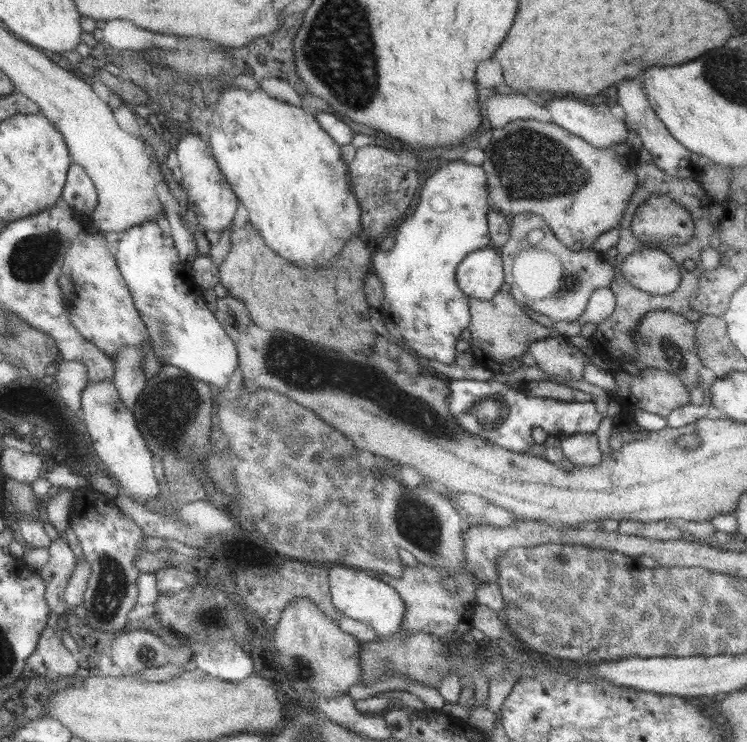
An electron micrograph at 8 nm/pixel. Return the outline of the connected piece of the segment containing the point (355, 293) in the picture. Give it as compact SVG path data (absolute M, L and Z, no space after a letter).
M247 221L243 226L237 228L236 230L233 229L229 235L229 243L230 248L228 254L225 256L223 263L218 266L220 284L224 286L227 290L228 296L232 298L237 298L245 309L250 314L251 320L263 330L268 331L277 331L283 330L292 334L293 336L297 336L309 343L318 344L324 347L329 347L331 350L337 351L338 353L361 353L364 355L369 355L371 353L371 347L373 347L373 343L375 343L375 337L377 337L378 332L373 330L369 322L369 315L368 310L369 306L363 297L362 290L363 290L363 279L365 279L365 275L371 272L372 267L372 256L374 253L374 249L367 248L364 244L364 240L362 240L363 236L355 236L353 235L352 238L349 238L341 248L339 254L336 255L336 258L326 264L326 266L318 266L318 268L306 268L303 270L302 268L291 266L289 262L285 262L283 258L280 258L273 250L270 250L267 246L265 246L265 242L258 231Z

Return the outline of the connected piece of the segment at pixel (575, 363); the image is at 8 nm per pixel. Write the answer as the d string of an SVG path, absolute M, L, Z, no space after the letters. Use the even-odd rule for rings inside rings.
M552 334L547 338L543 338L543 340L531 342L528 346L527 353L533 357L535 364L541 371L547 375L552 375L553 379L557 381L563 383L566 380L575 382L575 380L581 380L583 377L585 356L577 347L571 345L565 336Z

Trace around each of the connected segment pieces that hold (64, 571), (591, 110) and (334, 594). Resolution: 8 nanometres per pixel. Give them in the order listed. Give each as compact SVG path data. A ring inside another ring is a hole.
M61 535L50 541L47 550L47 564L43 565L37 573L45 582L43 594L45 603L51 612L60 615L68 610L64 588L77 564L77 558L71 553L65 538Z
M551 98L543 103L543 108L549 114L549 120L552 124L560 126L563 130L575 134L591 146L599 149L611 147L611 145L628 144L627 133L628 129L623 120L616 118L611 114L608 106L605 104L583 104L571 98Z
M337 564L335 568L329 568L327 582L331 602L342 616L353 618L363 626L371 626L378 638L389 638L400 629L401 620L405 614L405 605L397 591L389 584L385 584L376 576L371 576L361 569Z

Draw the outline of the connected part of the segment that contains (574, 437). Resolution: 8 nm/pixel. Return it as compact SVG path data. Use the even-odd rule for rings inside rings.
M577 433L560 438L564 458L575 466L595 466L601 461L597 438L593 433Z

